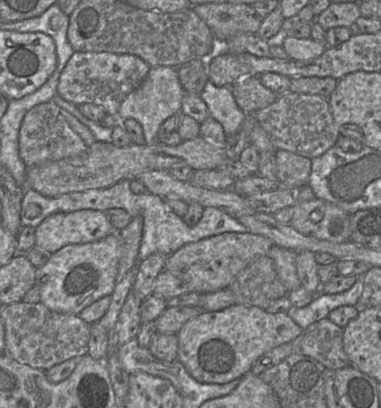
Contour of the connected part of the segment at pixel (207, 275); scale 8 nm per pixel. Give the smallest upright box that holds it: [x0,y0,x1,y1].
[164,232,272,292]

